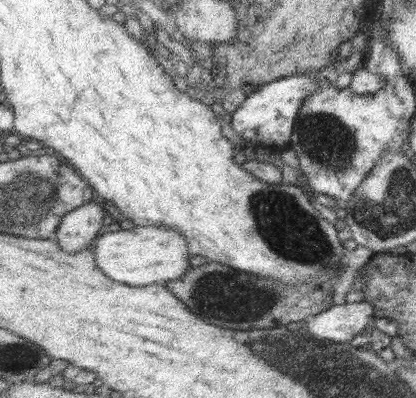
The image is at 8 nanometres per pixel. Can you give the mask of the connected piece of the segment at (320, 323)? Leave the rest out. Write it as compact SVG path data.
M365 300L349 304L344 303L341 305L333 305L333 308L304 322L302 330L306 332L313 332L312 336L318 340L331 340L334 342L350 344L357 334L365 331L371 317L376 316L374 310L375 306L373 306L373 304L369 304L369 302Z

